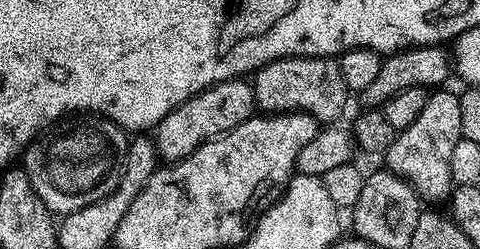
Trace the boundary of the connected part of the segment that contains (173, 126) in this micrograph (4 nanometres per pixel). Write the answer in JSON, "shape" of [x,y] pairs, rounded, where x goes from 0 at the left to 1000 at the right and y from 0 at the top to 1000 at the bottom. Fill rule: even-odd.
{"shape":[[[510,309],[448,329],[383,418],[369,426],[358,450],[350,450],[350,466],[342,466],[342,482],[329,490],[317,526],[321,594],[340,655],[375,651],[440,554],[471,538],[483,514],[531,470],[531,458],[529,353]]]}

